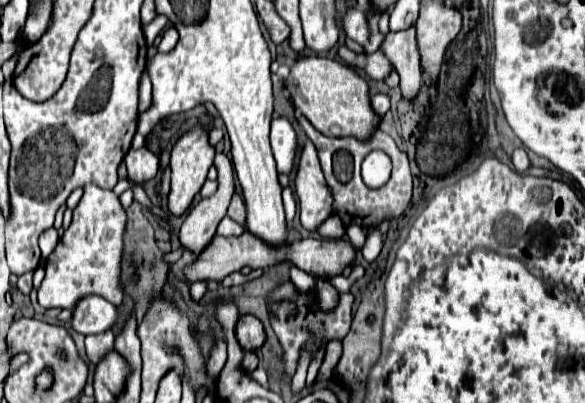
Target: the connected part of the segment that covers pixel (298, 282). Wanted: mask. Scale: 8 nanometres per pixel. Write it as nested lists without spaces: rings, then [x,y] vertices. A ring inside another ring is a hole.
[[[293,266],[290,270],[290,278],[297,289],[302,292],[307,292],[307,287],[308,291],[314,291],[316,287],[316,282],[314,279],[309,274],[295,266]]]

